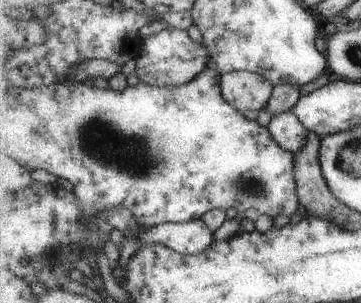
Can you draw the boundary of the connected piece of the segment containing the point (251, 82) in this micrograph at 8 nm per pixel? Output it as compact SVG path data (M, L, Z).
M232 71L221 77L224 98L240 112L264 109L274 89L275 85L264 75L250 71Z

